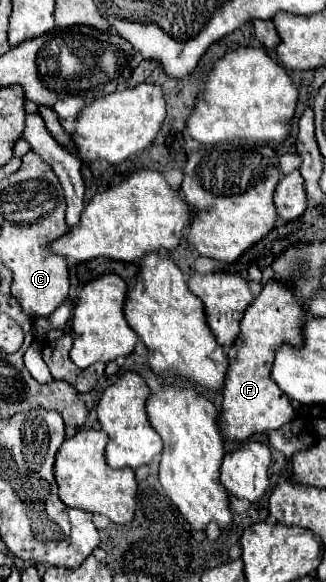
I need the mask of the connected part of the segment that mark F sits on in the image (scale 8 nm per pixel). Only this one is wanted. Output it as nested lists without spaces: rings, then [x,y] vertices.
[[[268,281],[262,293],[246,309],[240,321],[240,333],[228,351],[228,369],[222,389],[224,401],[222,413],[218,415],[224,441],[244,441],[250,435],[280,429],[296,417],[290,399],[270,379],[270,367],[274,353],[282,343],[302,343],[302,333],[298,333],[298,329],[304,325],[304,315],[302,305],[294,299],[290,289],[278,285],[278,281]]]

